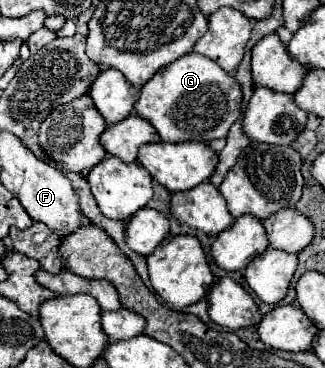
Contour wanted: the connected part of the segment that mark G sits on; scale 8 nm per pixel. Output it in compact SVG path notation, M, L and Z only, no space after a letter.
M189 52L161 68L161 72L141 88L135 112L153 124L163 142L211 142L215 138L225 138L231 124L239 118L241 86L207 56Z

